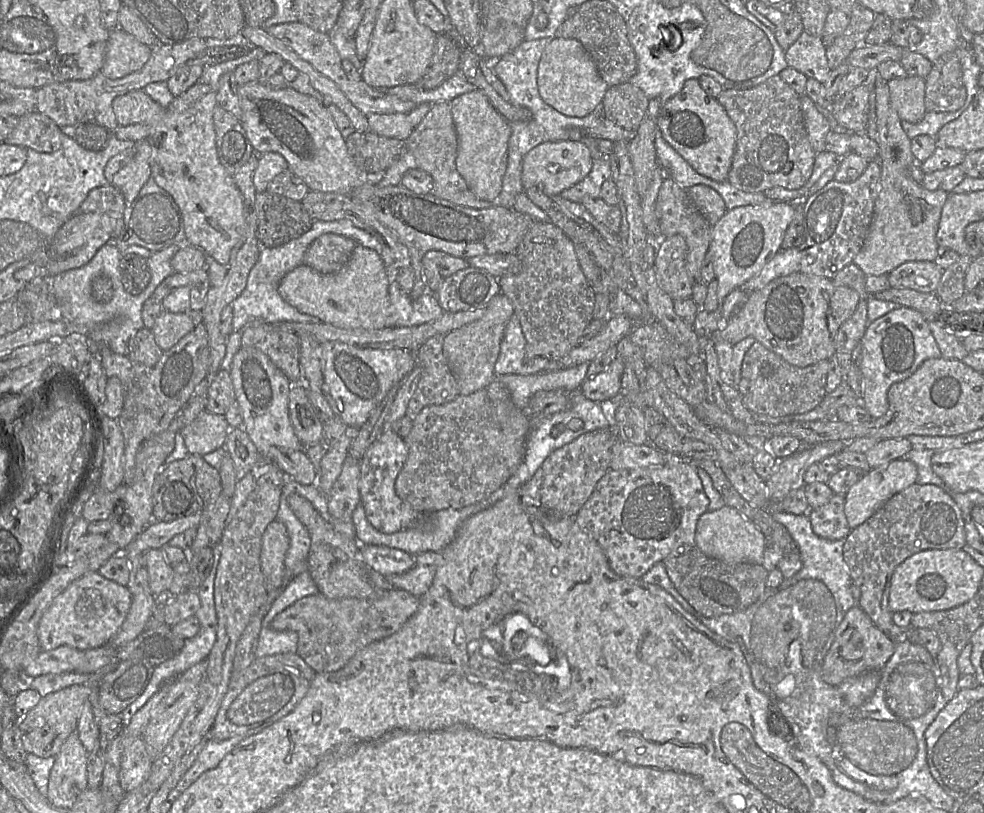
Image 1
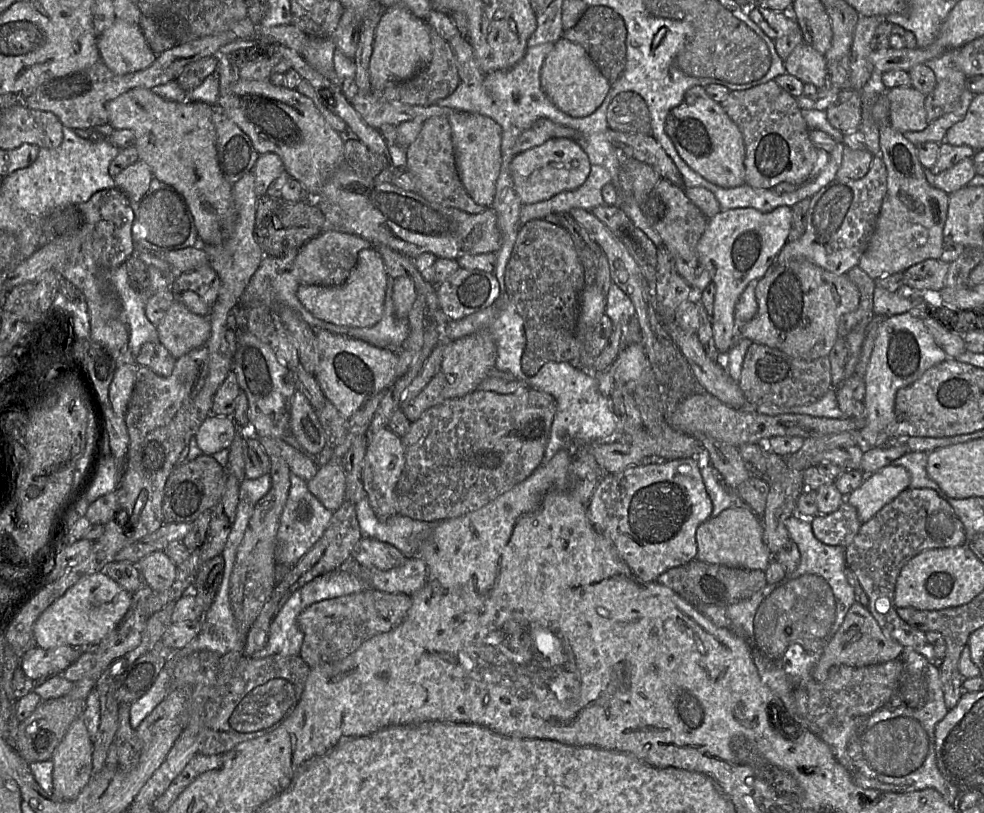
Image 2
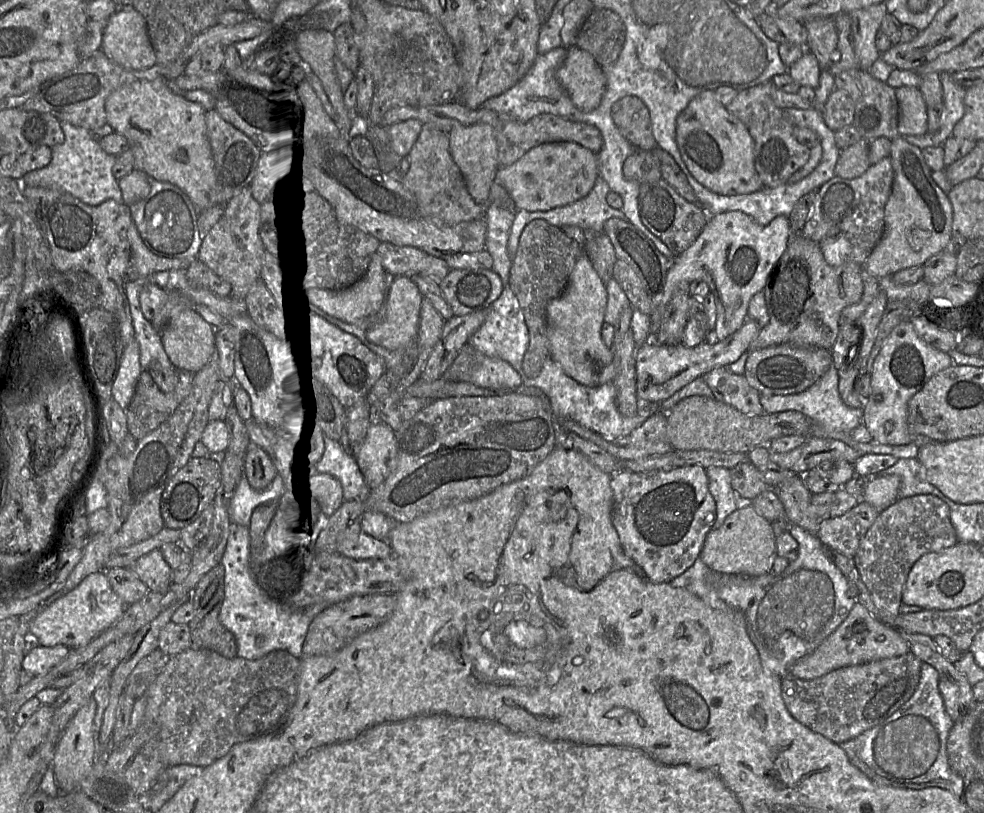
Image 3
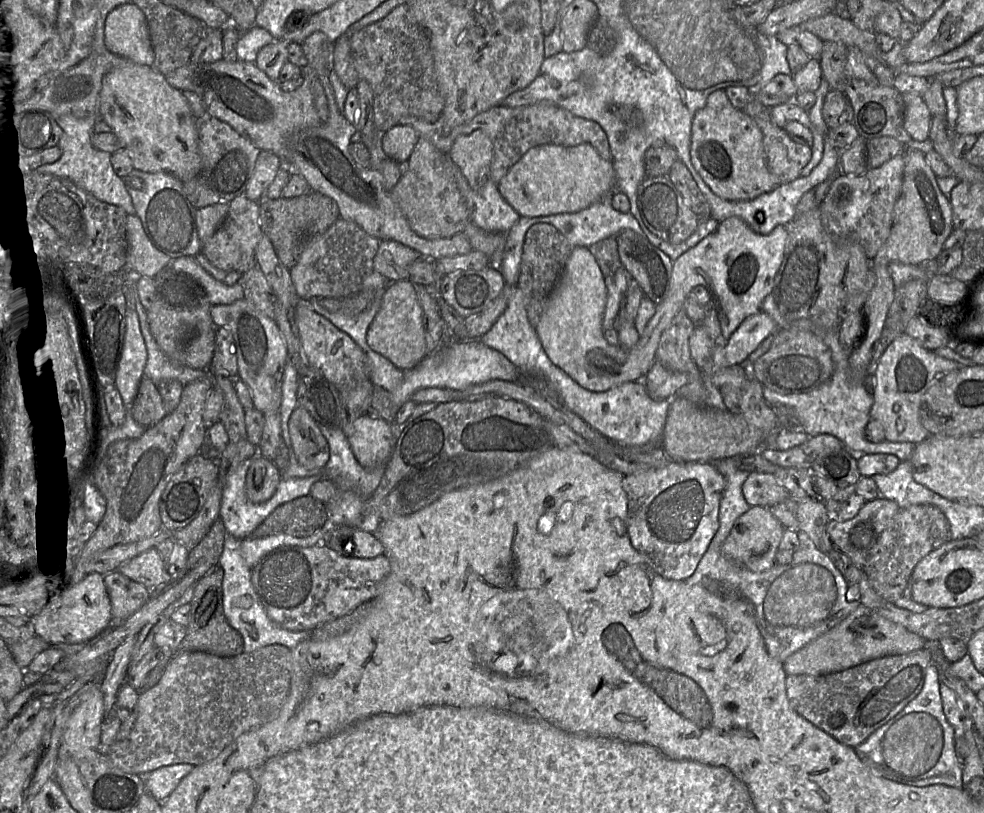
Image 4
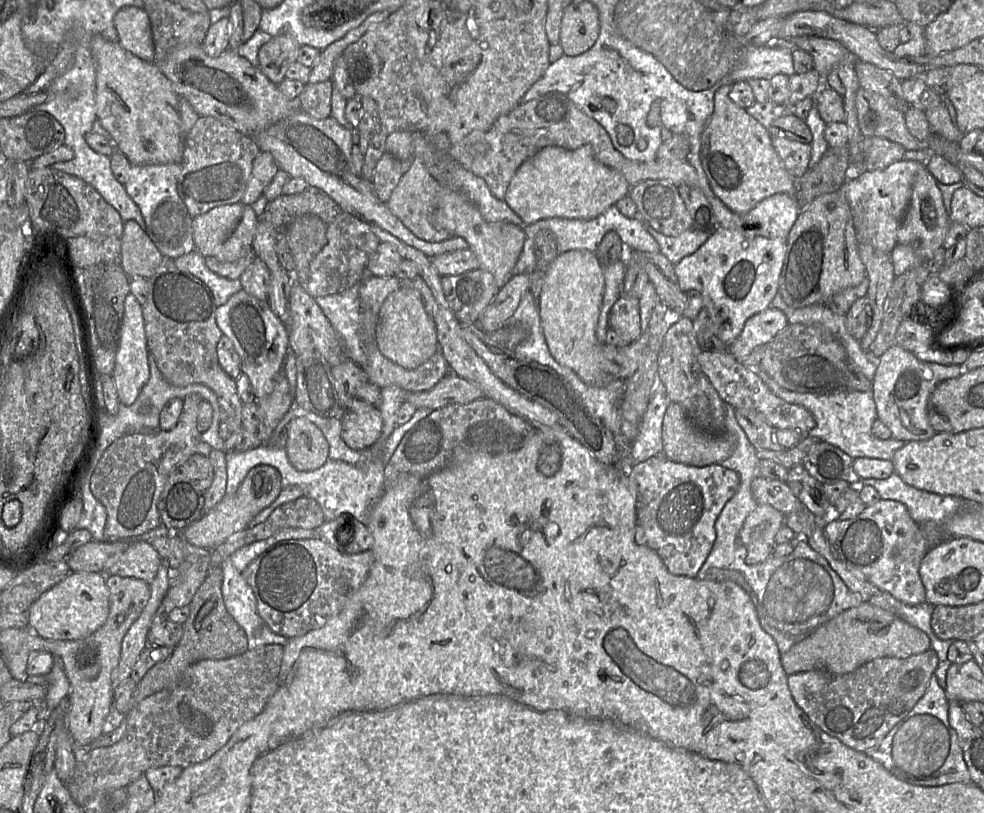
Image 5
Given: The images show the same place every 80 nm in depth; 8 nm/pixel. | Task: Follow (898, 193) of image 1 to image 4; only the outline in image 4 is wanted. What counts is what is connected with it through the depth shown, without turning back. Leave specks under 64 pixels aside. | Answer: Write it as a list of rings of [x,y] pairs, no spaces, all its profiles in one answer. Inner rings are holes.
[[[905,147],[903,159],[905,167],[902,188],[894,206],[891,232],[885,244],[871,260],[872,265],[888,265],[892,262],[920,265],[924,261],[936,259],[953,230],[950,202],[940,191],[936,176],[926,163],[924,154]]]

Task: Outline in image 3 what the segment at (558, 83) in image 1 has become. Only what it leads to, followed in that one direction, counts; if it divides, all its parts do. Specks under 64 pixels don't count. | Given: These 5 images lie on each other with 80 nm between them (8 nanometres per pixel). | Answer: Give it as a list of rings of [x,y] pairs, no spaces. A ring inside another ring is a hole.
[[[577,46],[567,49],[557,79],[582,112],[591,112],[600,105],[607,86],[602,68],[589,53]]]

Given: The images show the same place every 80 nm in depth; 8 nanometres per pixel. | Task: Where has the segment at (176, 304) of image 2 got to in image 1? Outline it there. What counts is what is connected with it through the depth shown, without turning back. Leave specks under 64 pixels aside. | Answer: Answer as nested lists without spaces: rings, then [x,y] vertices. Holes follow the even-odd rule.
[[[163,310],[151,331],[157,345],[163,350],[171,349],[181,338],[196,326],[197,315],[191,313],[173,313]]]

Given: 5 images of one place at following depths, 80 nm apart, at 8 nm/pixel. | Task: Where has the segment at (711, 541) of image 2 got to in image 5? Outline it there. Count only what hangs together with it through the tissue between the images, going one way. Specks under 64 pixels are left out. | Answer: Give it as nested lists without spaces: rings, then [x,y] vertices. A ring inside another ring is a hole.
[[[758,505],[745,519],[739,534],[747,549],[745,562],[756,565],[765,561],[776,545],[775,536],[784,525],[785,515],[770,505]]]

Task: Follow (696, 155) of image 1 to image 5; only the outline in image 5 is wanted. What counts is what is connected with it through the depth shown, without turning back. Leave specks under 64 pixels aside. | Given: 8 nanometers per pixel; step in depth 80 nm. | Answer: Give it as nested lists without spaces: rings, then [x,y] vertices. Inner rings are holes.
[[[723,85],[714,94],[714,110],[701,134],[701,163],[714,194],[733,212],[745,214],[760,201],[777,193],[797,194],[798,180],[785,168],[766,127],[729,97],[732,85]]]

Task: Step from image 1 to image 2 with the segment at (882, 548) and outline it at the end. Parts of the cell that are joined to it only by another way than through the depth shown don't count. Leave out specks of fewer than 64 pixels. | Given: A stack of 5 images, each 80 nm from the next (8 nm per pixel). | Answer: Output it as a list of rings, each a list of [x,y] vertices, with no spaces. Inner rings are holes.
[[[907,488],[863,523],[853,541],[845,548],[846,566],[856,575],[868,598],[867,608],[883,633],[937,665],[939,661],[926,638],[926,632],[910,626],[897,614],[894,602],[895,585],[904,565],[920,552],[964,544],[967,544],[964,526],[946,500],[932,489]]]

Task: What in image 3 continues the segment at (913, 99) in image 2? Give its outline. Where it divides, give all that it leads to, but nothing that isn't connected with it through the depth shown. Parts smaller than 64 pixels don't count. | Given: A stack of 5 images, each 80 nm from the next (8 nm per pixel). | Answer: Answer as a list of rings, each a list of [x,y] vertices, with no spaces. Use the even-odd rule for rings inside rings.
[[[916,87],[895,89],[899,105],[898,131],[901,136],[920,136],[928,132],[927,105]]]

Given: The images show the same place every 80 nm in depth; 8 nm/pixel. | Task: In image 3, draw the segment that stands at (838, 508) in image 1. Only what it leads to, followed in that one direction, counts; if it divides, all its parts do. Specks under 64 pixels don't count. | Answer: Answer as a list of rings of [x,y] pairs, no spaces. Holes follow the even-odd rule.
[[[859,500],[856,506],[842,516],[822,518],[816,536],[827,549],[840,552],[848,557],[853,558],[861,540],[879,514],[880,513],[870,504],[863,500]]]

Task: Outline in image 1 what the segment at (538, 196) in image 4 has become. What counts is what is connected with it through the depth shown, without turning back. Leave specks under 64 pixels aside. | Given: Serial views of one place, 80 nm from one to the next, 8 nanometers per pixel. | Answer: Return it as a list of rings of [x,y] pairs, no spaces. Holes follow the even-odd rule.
[[[547,141],[531,149],[522,160],[521,182],[523,191],[539,188],[545,195],[559,195],[562,191],[583,180],[591,171],[594,163],[590,148],[580,141]]]

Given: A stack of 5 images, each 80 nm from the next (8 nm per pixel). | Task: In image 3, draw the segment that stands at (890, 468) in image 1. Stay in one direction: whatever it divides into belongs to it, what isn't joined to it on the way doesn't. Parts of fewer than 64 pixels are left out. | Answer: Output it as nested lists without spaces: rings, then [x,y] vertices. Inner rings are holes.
[[[897,475],[870,477],[860,500],[881,513],[898,500],[900,484],[901,479]]]

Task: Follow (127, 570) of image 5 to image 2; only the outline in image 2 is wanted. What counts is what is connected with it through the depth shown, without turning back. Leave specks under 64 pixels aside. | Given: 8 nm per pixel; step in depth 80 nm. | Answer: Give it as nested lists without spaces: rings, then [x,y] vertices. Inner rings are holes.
[[[154,551],[136,564],[143,582],[158,593],[174,586],[176,578],[176,564],[174,564],[164,551]]]

